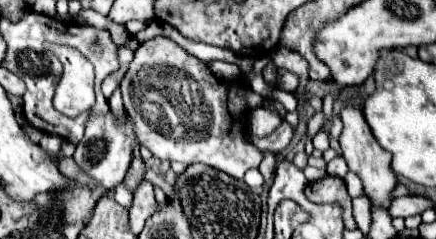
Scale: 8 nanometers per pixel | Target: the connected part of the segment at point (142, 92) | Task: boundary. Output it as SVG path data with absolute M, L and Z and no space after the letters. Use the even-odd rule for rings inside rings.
M154 37L140 43L120 89L124 107L134 119L138 141L146 145L154 157L186 165L212 165L238 179L242 179L248 169L260 165L264 153L246 141L244 131L246 107L262 105L264 97L244 83L218 79L202 61L172 39ZM162 103L170 103L176 109L176 137L172 137L172 129L162 129L164 125L160 125L166 115Z

